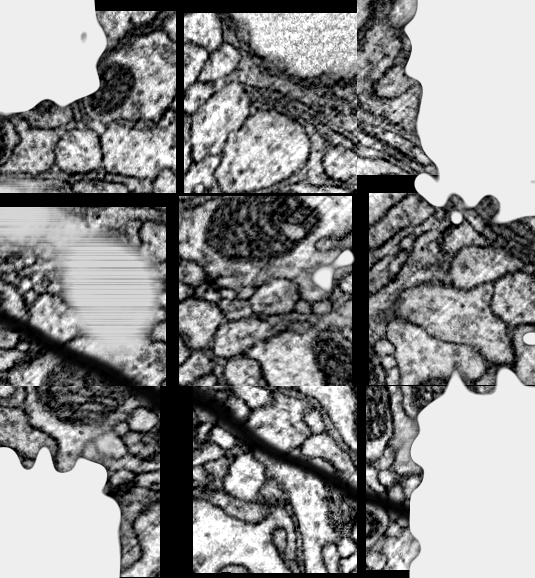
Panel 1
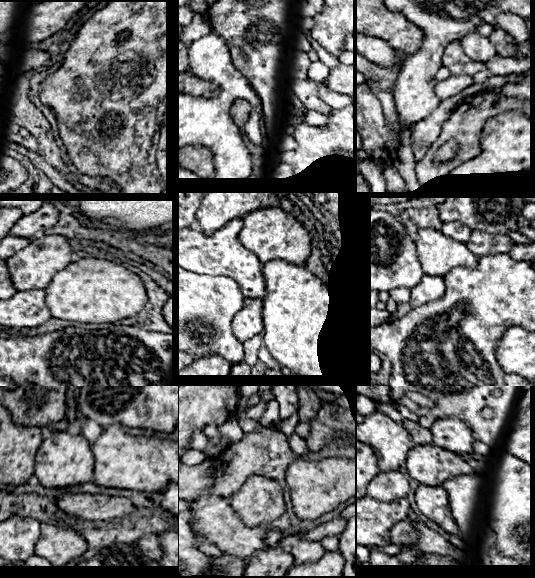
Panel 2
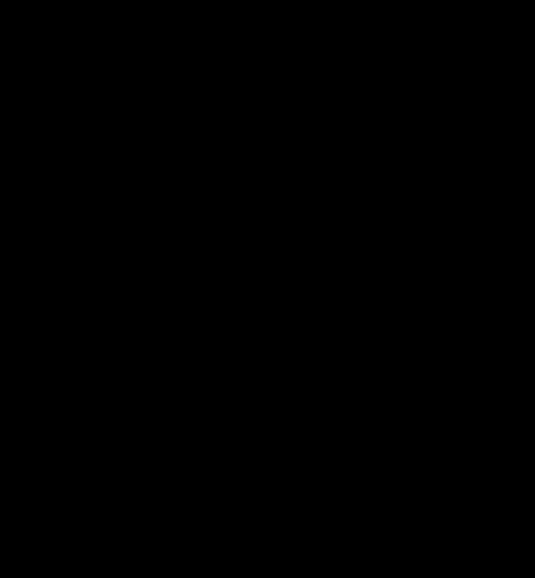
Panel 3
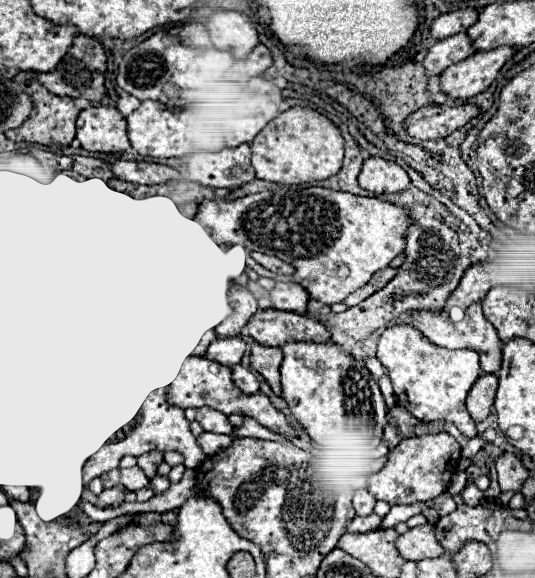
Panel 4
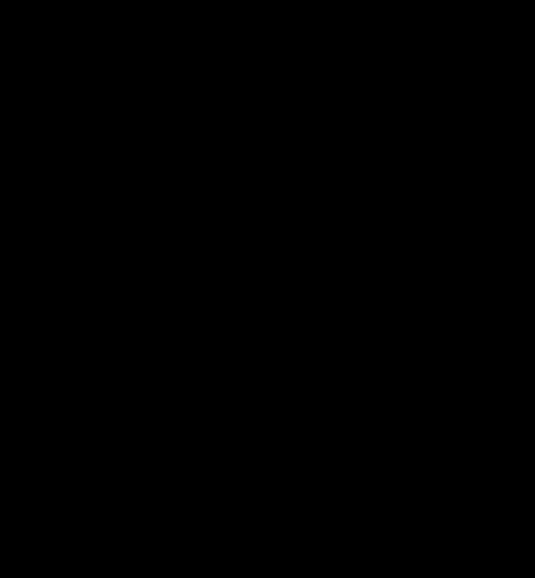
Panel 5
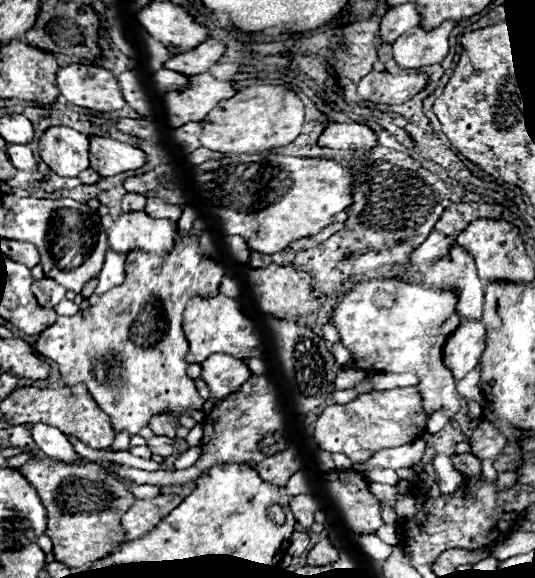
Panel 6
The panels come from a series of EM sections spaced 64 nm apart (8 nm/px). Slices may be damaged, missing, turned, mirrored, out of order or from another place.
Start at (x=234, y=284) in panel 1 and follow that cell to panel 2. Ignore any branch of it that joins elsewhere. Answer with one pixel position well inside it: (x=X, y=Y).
(x=89, y=364)

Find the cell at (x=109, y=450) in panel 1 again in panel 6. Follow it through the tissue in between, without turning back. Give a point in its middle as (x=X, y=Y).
(x=164, y=446)

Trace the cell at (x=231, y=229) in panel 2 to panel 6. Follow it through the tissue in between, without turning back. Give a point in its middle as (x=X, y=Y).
(x=455, y=272)

